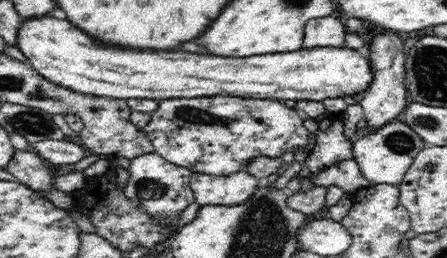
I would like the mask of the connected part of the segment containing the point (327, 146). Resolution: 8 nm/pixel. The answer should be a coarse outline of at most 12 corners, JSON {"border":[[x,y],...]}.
{"border":[[343,117],[317,131],[318,143],[306,161],[310,174],[338,160],[353,159]]}

